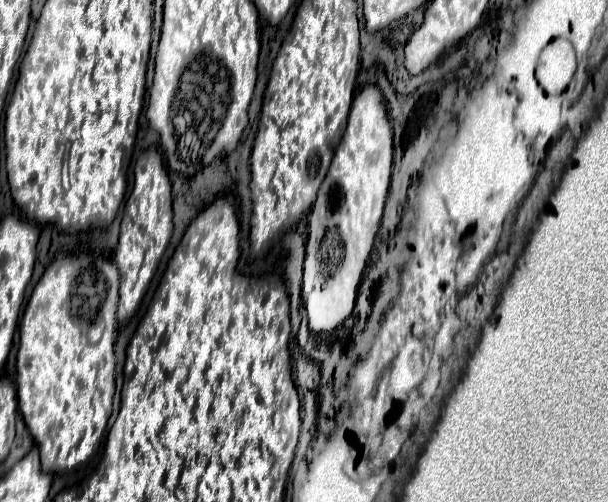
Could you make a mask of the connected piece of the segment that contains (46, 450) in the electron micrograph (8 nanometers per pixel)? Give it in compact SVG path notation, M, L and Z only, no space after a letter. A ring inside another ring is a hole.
M75 254L75 256L57 256L45 270L43 278L35 286L31 300L23 314L21 324L21 342L17 352L17 398L23 420L39 446L41 466L47 472L63 472L87 462L95 450L101 446L107 420L111 416L111 402L115 394L115 334L117 334L117 286L119 270L115 264L103 256ZM105 304L105 330L101 340L89 342L89 328L95 316Z

